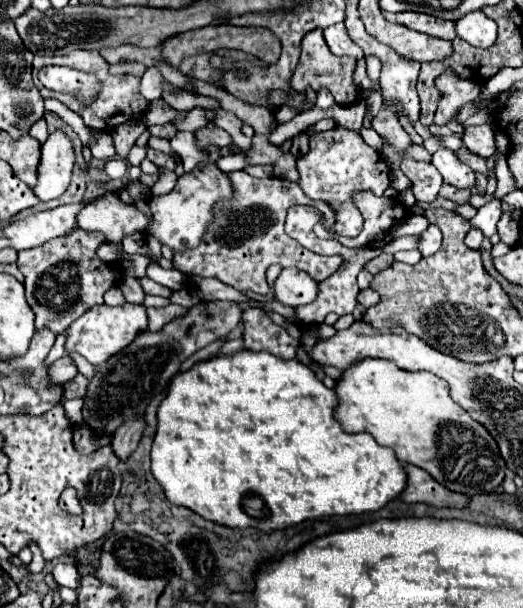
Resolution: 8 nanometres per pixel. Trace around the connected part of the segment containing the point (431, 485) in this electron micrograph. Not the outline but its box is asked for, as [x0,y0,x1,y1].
[402,464,468,508]

